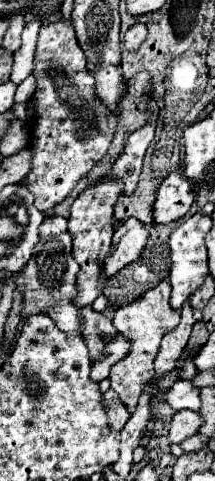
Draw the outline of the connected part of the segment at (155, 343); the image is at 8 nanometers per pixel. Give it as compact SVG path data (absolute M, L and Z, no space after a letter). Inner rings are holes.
M167 283L165 285L155 285L145 295L141 295L141 299L133 301L125 307L119 307L115 311L113 325L129 341L129 353L119 361L119 365L113 365L109 381L111 381L111 389L127 405L129 413L135 411L135 405L141 397L141 385L145 381L149 381L155 373L153 371L153 359L159 351L161 337L179 323L179 311L169 305L169 295L171 295L171 287Z

